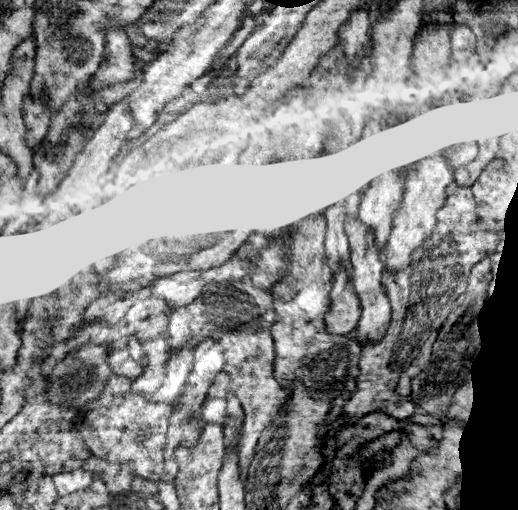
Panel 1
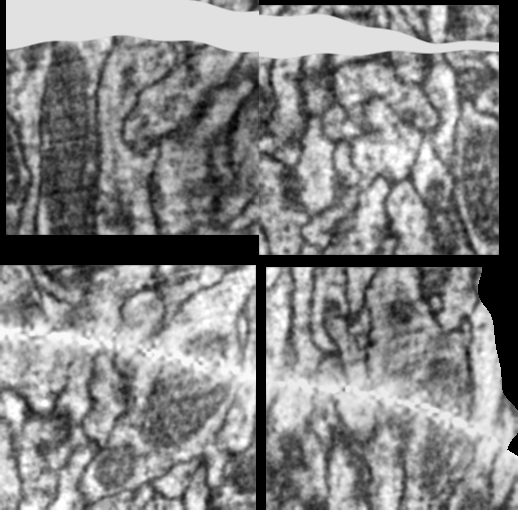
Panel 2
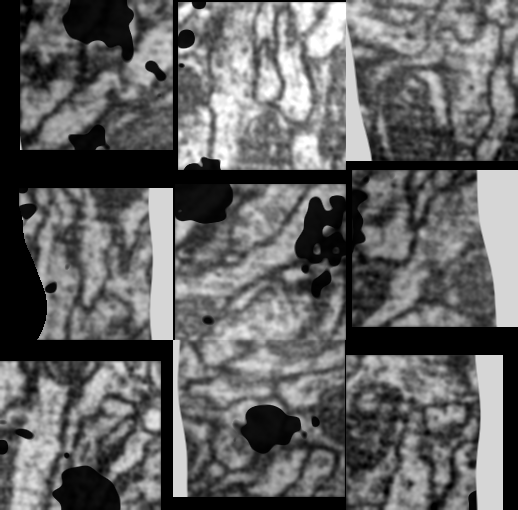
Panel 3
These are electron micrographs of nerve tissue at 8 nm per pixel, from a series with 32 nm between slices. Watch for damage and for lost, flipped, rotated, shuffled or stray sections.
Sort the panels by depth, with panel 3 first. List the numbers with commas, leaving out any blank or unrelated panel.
3, 1, 2

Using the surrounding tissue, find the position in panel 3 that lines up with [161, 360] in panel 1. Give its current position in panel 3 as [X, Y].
[267, 462]

